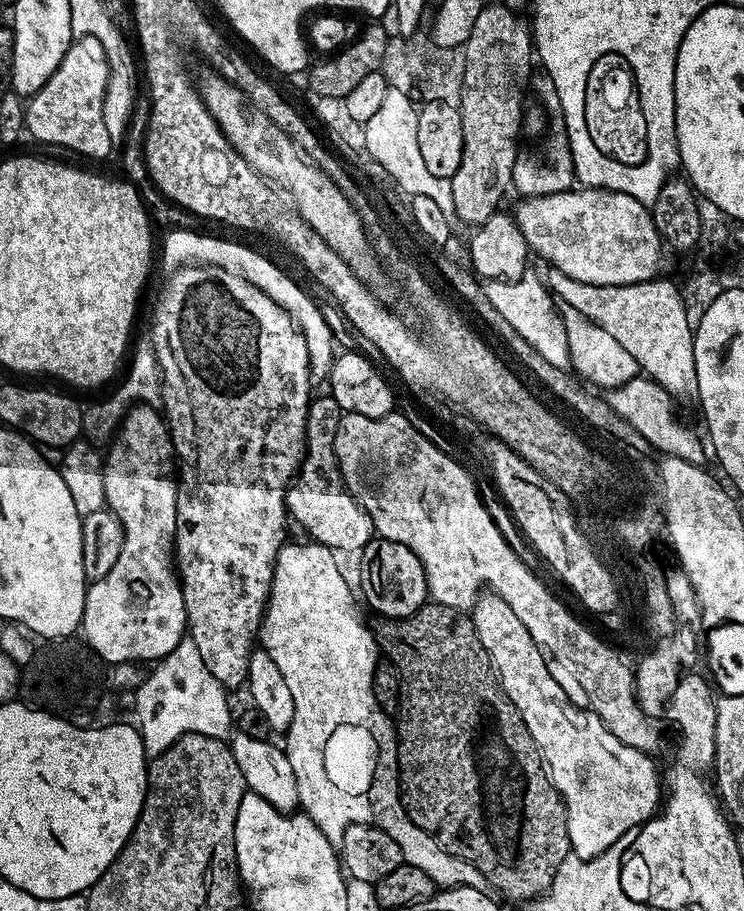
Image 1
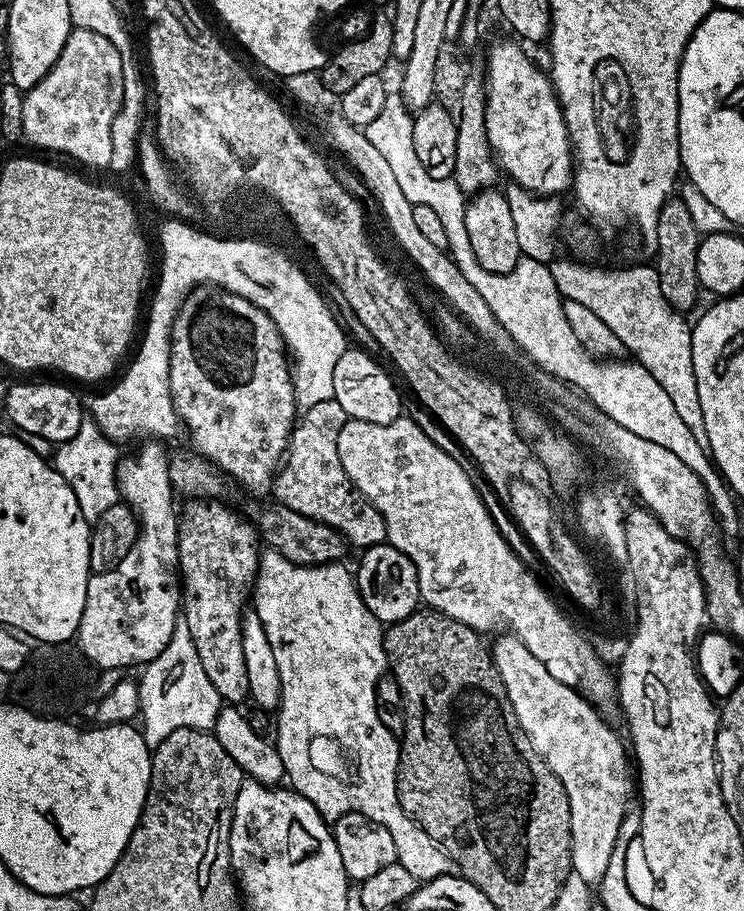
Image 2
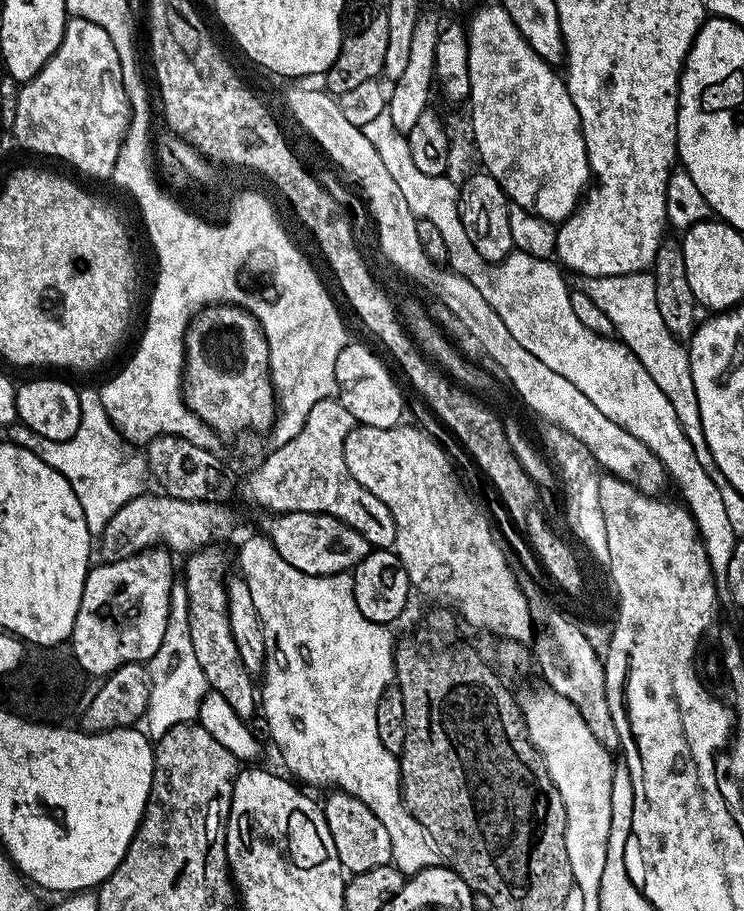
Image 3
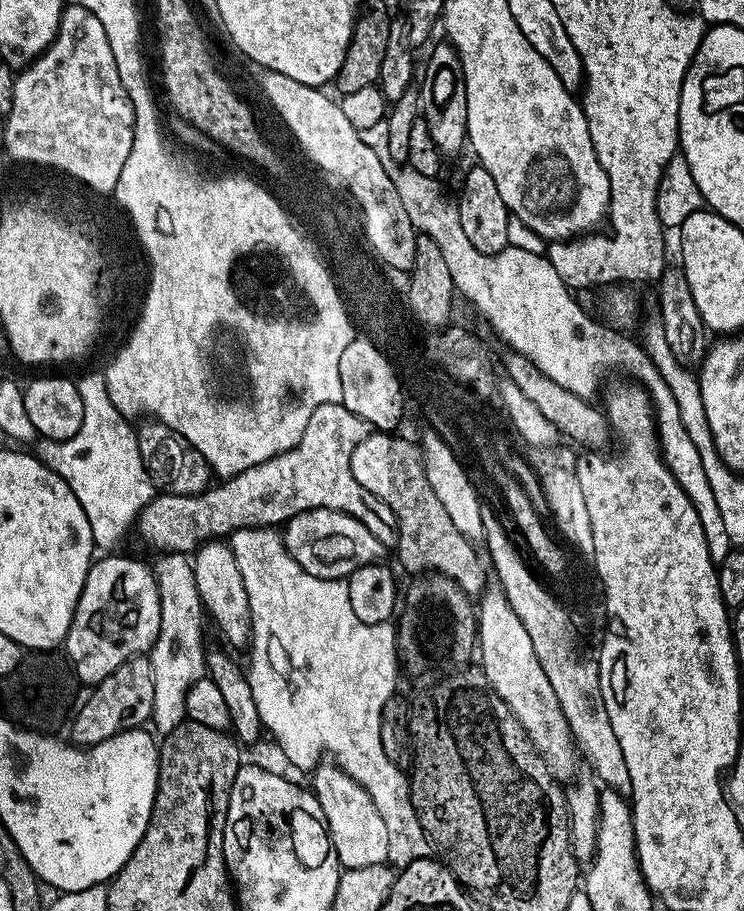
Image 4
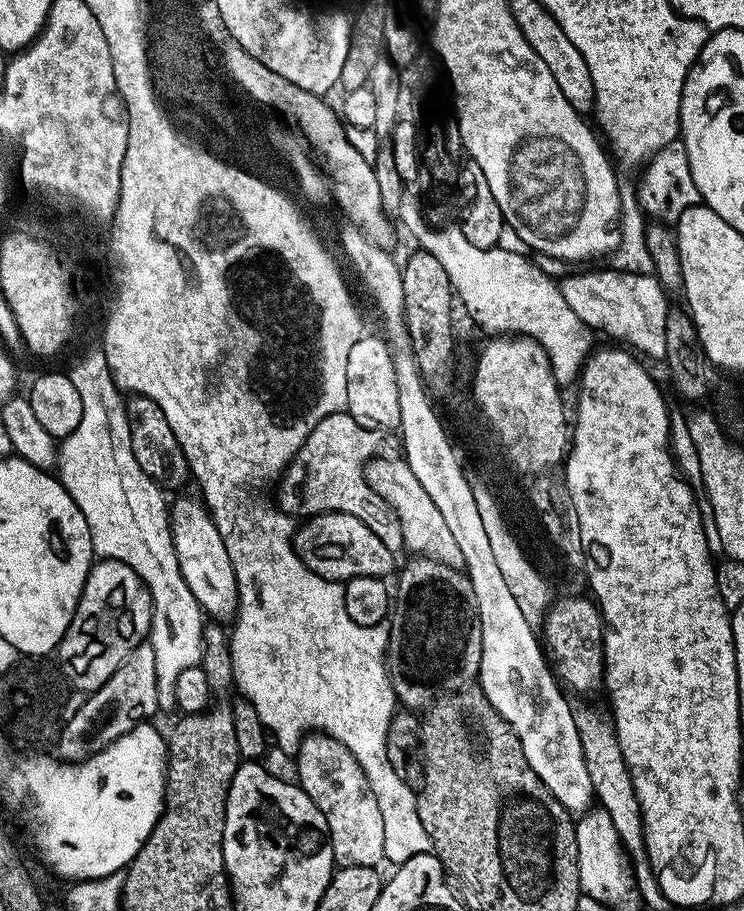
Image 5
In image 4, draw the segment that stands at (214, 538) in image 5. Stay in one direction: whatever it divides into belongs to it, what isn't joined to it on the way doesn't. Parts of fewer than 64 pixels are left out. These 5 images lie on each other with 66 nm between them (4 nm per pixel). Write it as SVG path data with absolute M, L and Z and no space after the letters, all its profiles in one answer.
M220 538L201 543L194 552L192 569L200 601L204 603L211 623L213 620L220 627L221 634L233 644L233 649L247 649L252 638L250 598L246 598L246 582L242 582L242 570L238 570L231 547Z

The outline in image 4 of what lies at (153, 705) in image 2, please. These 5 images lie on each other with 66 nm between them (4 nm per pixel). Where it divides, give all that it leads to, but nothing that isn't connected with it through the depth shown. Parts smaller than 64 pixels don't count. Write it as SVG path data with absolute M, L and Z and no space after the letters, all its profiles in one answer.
M168 552L161 556L164 557L154 564L156 585L160 595L160 633L150 653L154 674L154 706L151 723L156 724L157 733L167 734L184 723L186 694L190 686L194 686L194 682L201 679L206 672L204 662L206 609L204 603L200 601L192 560L183 552Z

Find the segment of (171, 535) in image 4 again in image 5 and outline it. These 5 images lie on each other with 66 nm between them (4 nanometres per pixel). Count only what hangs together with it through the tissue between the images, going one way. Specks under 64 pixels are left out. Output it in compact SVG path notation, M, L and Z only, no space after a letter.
M347 410L322 418L278 481L280 511L293 518L311 518L322 512L350 514L358 522L366 522L393 554L399 553L404 548L402 522L386 498L377 494L364 476L369 460L381 451L384 436L383 431L362 426Z

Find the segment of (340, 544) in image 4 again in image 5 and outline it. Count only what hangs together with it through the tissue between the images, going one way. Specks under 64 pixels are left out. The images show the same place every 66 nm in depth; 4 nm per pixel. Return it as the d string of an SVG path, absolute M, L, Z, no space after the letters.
M322 512L319 516L305 519L301 524L304 525L301 528L299 525L294 532L296 553L306 567L322 578L341 582L359 576L388 578L392 567L393 572L397 567L397 557L386 546L386 542L382 542L382 538L378 538L378 534L374 534L374 530L366 526L366 522L358 522L358 518L350 514Z

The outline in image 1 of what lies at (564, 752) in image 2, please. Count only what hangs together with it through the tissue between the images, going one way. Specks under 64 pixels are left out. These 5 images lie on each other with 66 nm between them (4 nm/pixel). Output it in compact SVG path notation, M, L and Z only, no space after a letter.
M501 603L497 608L480 607L473 607L470 612L478 638L486 646L504 693L518 710L526 730L530 730L552 784L564 800L571 855L592 860L626 831L656 815L662 804L661 769L656 769L651 755L618 742L595 712L584 706L579 708L568 697L567 690L552 677L553 669L530 638L530 630L522 626L510 606Z

